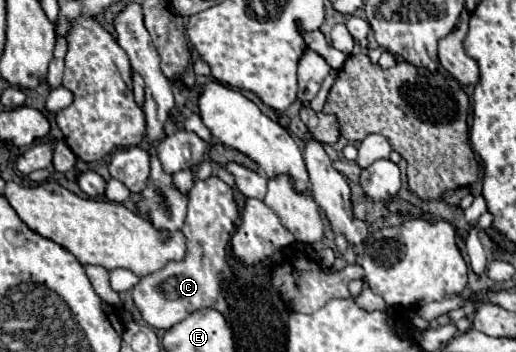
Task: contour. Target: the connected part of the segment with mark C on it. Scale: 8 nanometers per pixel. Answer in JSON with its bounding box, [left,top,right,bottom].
[133,175,239,329]

